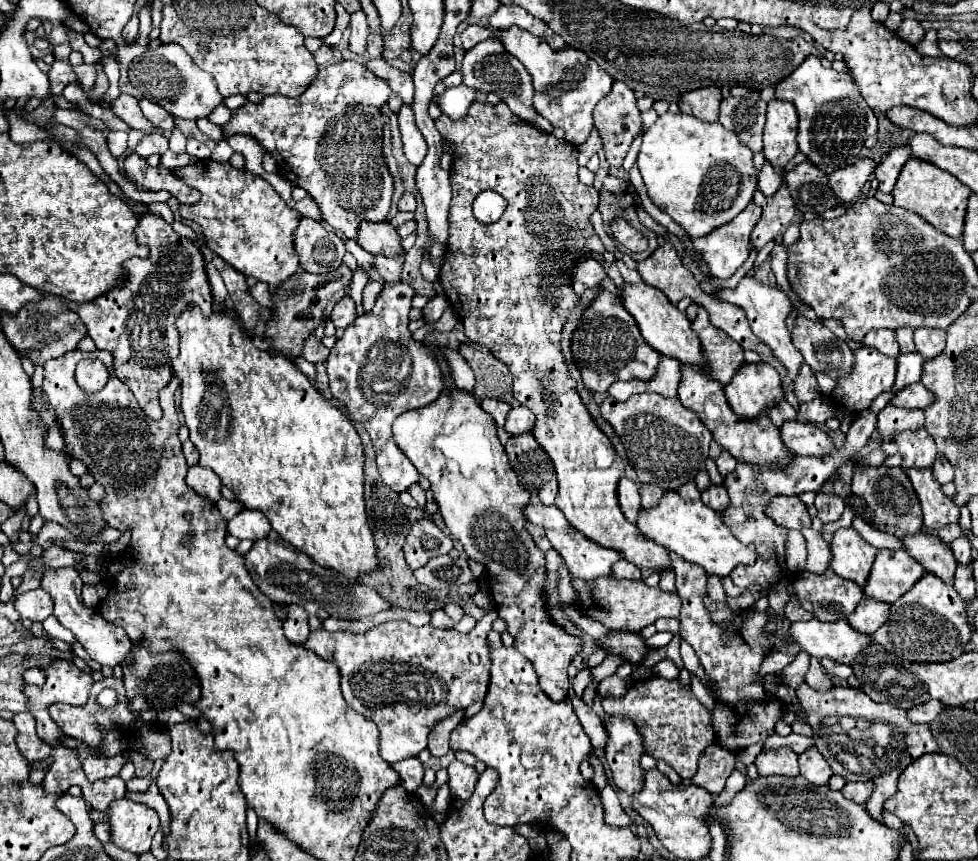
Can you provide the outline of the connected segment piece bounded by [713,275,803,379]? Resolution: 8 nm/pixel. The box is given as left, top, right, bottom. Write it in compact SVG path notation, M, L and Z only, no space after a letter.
M743 277L739 281L739 285L735 289L715 289L713 295L721 301L727 301L727 303L733 303L737 307L741 307L749 319L749 325L753 329L753 333L773 349L775 357L785 365L789 377L793 379L803 363L801 359L801 351L797 351L797 347L791 343L791 337L789 337L789 331L785 327L785 319L789 317L789 313L793 311L793 303L791 299L787 297L787 293L783 289L777 289L777 287L769 287L769 285L761 285L755 277Z

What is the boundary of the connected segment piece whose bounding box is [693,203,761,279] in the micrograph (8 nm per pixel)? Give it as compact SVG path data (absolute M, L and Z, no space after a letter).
M749 203L737 219L725 223L717 231L693 239L693 247L703 255L709 271L717 279L731 277L749 257L749 235L761 217L761 207Z

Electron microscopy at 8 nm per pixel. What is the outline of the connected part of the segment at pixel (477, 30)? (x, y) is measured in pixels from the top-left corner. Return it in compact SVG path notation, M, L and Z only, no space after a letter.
M469 25L463 35L461 35L461 41L463 41L463 49L471 49L475 47L479 41L483 39L489 39L493 37L493 33L487 29L487 27L481 27L481 25Z

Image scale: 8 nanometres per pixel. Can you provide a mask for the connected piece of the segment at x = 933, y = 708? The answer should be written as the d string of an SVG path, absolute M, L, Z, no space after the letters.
M929 701L929 703L923 703L923 705L917 705L909 711L909 719L913 723L931 723L933 719L937 719L937 715L941 715L941 711L945 709L943 703L937 703L937 701Z

